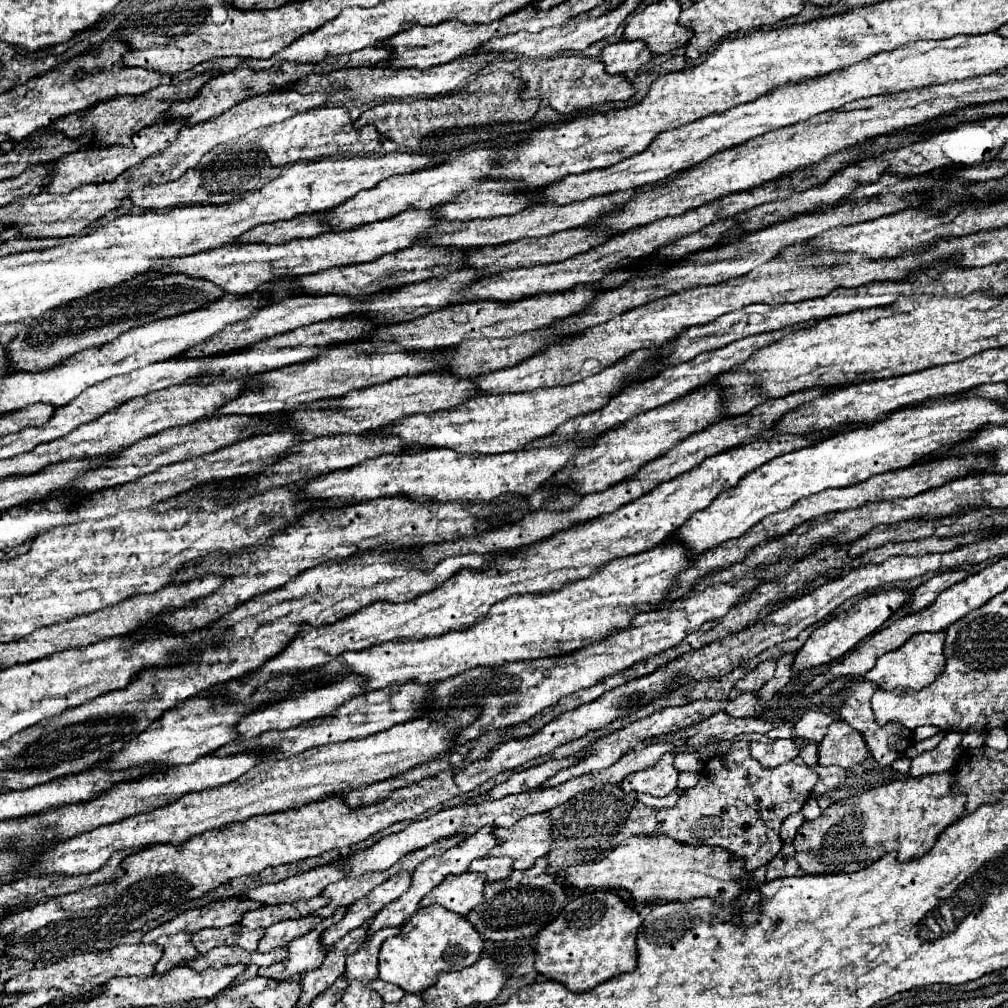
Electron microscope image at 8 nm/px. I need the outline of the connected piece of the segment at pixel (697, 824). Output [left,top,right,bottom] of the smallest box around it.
[621,741,817,871]

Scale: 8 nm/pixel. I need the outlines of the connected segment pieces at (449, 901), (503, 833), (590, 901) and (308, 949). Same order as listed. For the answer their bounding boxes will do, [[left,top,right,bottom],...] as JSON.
[[427,871,487,915],[491,813,551,869],[535,891,641,993],[235,907,347,983]]

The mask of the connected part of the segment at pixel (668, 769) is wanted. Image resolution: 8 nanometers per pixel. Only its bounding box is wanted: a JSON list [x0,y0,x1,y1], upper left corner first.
[623,753,679,797]

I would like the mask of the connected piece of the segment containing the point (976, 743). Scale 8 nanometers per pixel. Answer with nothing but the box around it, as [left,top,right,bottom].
[961,733,985,749]

